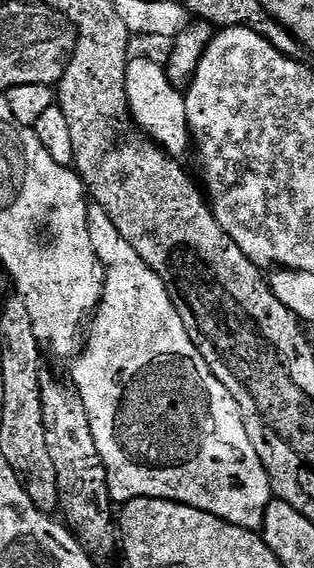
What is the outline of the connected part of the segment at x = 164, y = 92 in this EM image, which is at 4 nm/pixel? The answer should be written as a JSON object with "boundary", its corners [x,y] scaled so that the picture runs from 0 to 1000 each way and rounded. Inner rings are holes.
{"boundary":[[[468,99],[408,104],[404,109],[404,188],[420,213],[433,211],[452,231],[490,246],[519,266],[551,276],[583,273],[615,261],[608,224],[596,218],[586,164],[532,134],[532,121],[513,111]]]}

